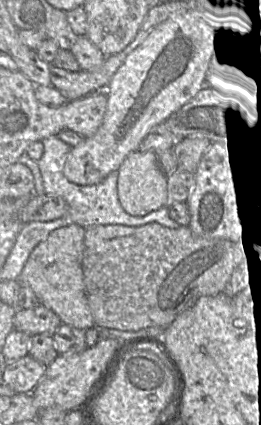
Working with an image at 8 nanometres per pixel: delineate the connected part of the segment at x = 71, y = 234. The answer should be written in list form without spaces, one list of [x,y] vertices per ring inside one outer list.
[[[77,224],[53,230],[34,248],[16,279],[21,287],[32,289],[39,302],[51,309],[61,323],[83,330],[95,326],[87,301],[82,267],[85,232],[86,228]]]

